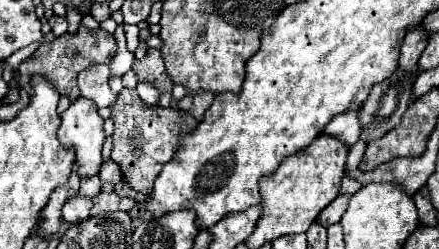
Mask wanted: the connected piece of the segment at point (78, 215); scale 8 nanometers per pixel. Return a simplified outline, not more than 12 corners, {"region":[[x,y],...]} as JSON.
{"region":[[75,196],[63,204],[69,224],[85,220],[93,206],[91,198]]}

